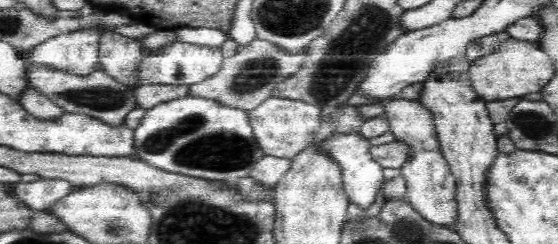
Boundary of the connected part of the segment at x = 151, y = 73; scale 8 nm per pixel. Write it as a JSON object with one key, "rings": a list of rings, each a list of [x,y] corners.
{"rings":[[[177,40],[161,44],[158,48],[141,47],[138,49],[138,55],[138,61],[131,73],[131,85],[127,85],[133,89],[143,85],[191,85],[203,81],[219,73],[226,58],[220,47],[203,47]]]}

